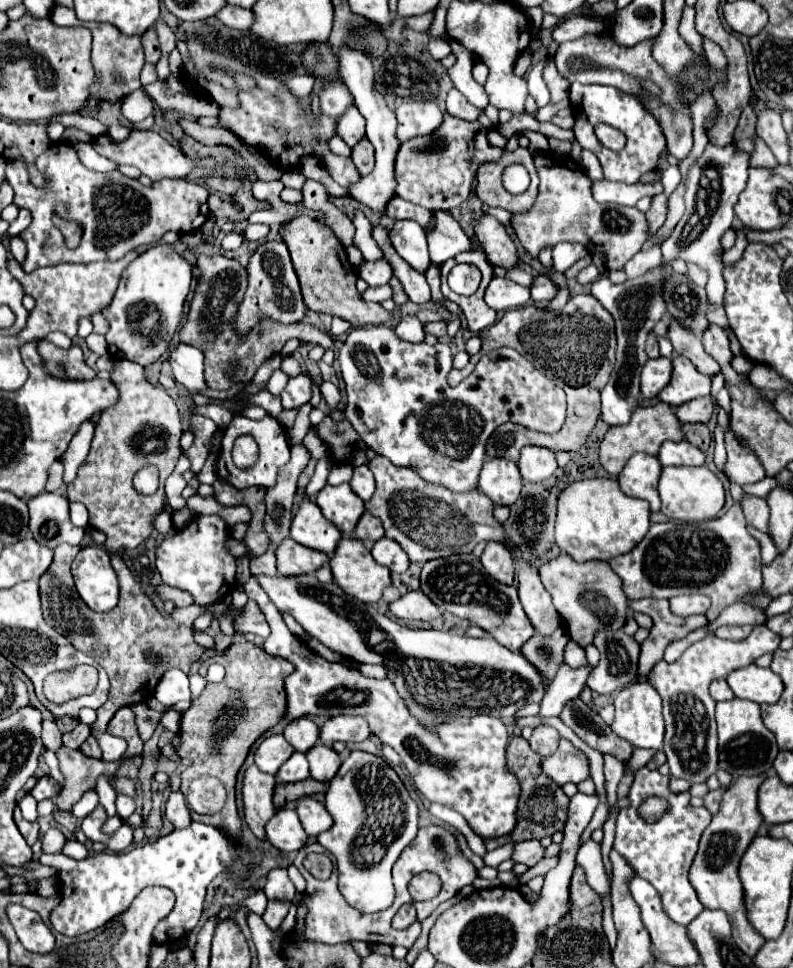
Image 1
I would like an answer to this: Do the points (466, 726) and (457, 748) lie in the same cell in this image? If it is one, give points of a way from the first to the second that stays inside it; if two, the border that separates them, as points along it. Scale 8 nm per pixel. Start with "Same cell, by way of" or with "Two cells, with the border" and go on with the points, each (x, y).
Same cell, by way of (460, 745)

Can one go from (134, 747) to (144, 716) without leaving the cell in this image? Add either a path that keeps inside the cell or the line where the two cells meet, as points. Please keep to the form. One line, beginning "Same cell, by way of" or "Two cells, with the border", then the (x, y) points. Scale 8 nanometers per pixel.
Two cells, with the border (130, 706), (131, 715), (133, 716), (134, 722), (136, 723), (139, 737), (141, 737), (143, 742)

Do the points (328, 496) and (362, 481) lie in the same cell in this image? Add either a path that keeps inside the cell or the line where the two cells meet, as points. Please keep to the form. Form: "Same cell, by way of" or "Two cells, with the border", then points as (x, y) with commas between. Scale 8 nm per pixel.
Two cells, with the border (349, 482), (351, 489), (365, 502)

